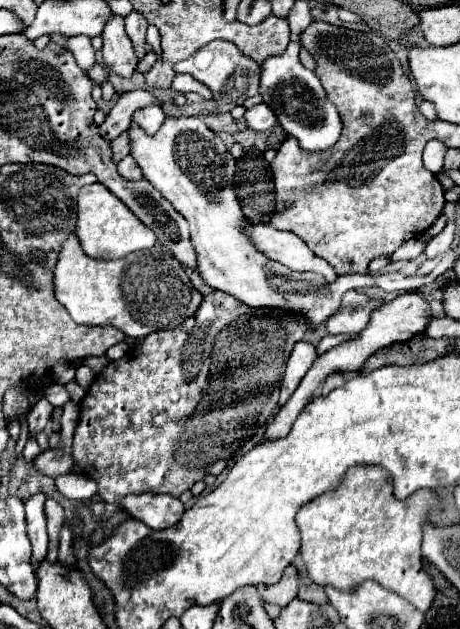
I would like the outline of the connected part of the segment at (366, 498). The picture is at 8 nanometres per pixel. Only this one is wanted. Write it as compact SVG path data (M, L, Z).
M354 466L346 478L326 494L306 502L302 510L296 514L296 522L302 534L302 548L300 554L308 568L308 576L320 586L334 586L340 590L350 590L364 580L376 580L384 588L400 594L402 598L410 600L418 610L426 612L434 600L434 582L422 568L422 524L430 522L432 508L442 508L442 502L436 492L422 490L414 492L406 500L394 498L394 486L390 476L380 466Z

